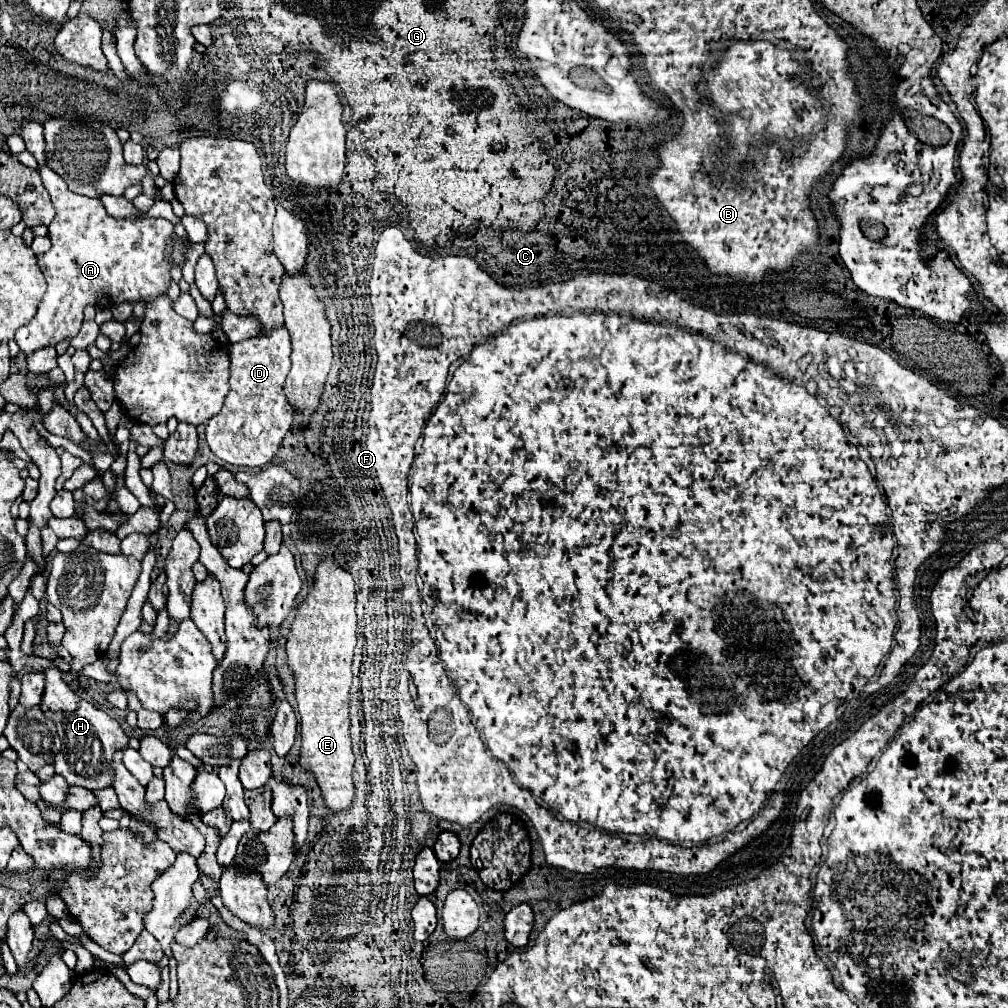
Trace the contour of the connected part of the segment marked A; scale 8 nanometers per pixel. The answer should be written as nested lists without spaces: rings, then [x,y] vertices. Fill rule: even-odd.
[[[41,167],[39,175],[55,207],[55,219],[49,225],[49,237],[53,241],[53,247],[47,253],[39,255],[39,267],[47,279],[47,291],[37,305],[35,317],[15,333],[15,341],[25,355],[45,345],[57,345],[59,341],[77,335],[83,323],[83,309],[87,305],[99,305],[103,309],[103,307],[115,307],[125,301],[149,303],[155,297],[165,295],[169,281],[171,281],[171,275],[169,275],[171,265],[165,261],[167,241],[175,239],[173,259],[177,265],[183,265],[183,253],[187,247],[187,241],[173,233],[173,223],[169,223],[167,219],[153,219],[153,217],[141,217],[141,215],[127,217],[127,219],[115,219],[105,211],[101,199],[97,197],[91,199],[91,197],[71,193],[65,181],[53,169]]]

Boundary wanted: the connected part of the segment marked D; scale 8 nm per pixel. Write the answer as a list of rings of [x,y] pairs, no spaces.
[[[285,325],[271,329],[267,335],[231,345],[231,389],[221,413],[211,417],[205,427],[207,443],[215,457],[241,467],[263,467],[275,457],[287,431],[291,431],[295,413],[295,407],[283,393],[283,383],[291,367],[289,353],[291,343]]]

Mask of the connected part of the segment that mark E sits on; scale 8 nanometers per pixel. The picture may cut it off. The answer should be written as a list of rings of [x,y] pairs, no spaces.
[[[323,559],[317,565],[313,589],[299,603],[291,623],[287,657],[295,675],[297,711],[301,715],[301,767],[317,777],[325,805],[333,811],[349,809],[355,793],[351,781],[355,757],[349,737],[349,687],[355,643],[355,581],[347,569],[331,559]]]

